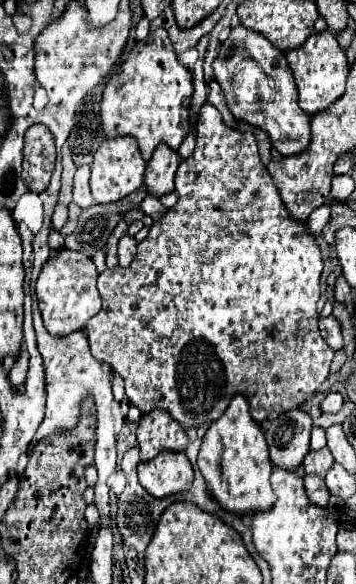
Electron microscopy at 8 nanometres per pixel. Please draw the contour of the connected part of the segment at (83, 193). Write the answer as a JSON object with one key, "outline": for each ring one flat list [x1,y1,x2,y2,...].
{"outline":[[88,165,78,167,74,175,74,203,82,209,88,209,94,203,88,181,90,181,90,167]]}

